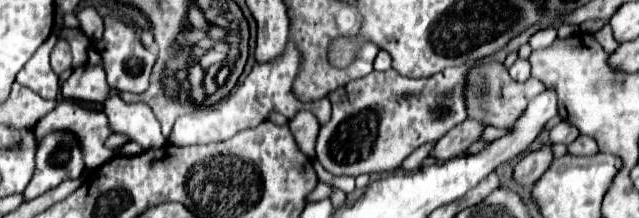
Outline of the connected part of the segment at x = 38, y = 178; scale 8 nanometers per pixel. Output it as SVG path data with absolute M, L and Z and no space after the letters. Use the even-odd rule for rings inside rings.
M50 132L36 150L36 168L28 188L22 192L24 200L32 200L64 180L80 178L84 170L78 140L68 132Z

